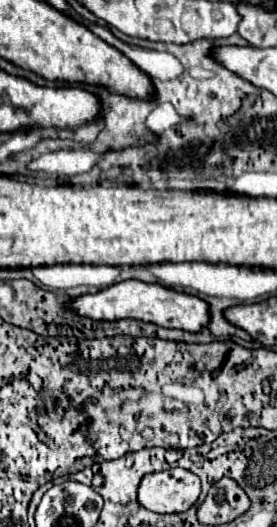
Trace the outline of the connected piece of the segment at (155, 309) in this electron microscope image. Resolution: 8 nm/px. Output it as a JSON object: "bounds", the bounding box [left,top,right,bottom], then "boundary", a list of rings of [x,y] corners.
{"bounds":[71,280,209,332],"boundary":[[[125,280],[103,288],[97,294],[85,294],[71,302],[71,310],[91,320],[123,320],[137,318],[143,322],[151,322],[163,328],[181,328],[187,332],[201,332],[209,324],[209,304],[197,296],[177,292],[173,288],[165,288],[161,284],[147,284],[139,280]]]}

